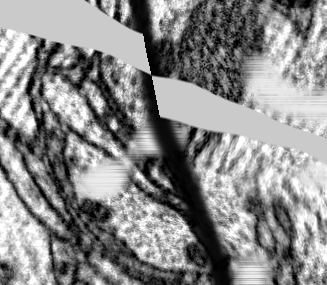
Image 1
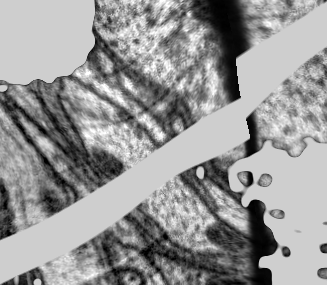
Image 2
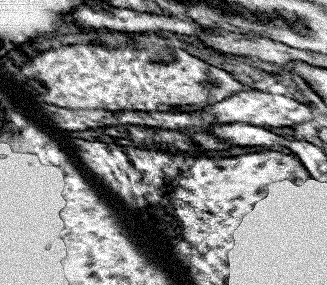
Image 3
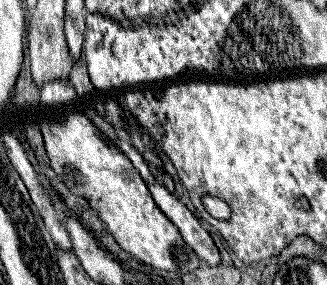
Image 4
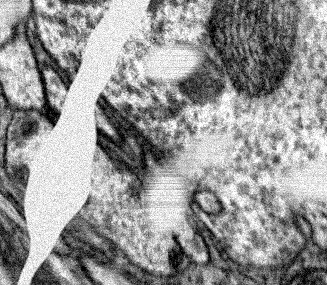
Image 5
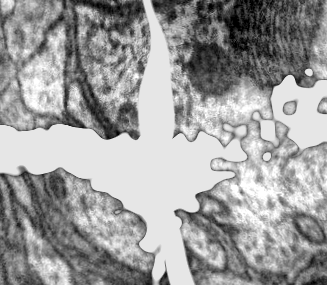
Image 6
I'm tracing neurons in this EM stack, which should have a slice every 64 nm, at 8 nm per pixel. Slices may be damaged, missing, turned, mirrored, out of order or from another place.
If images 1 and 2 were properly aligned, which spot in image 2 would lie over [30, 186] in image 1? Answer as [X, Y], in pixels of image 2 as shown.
[36, 131]

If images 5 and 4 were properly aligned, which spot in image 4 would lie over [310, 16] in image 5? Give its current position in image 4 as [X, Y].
[320, 41]

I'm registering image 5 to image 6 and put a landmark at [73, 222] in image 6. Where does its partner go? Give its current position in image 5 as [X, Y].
[90, 225]

